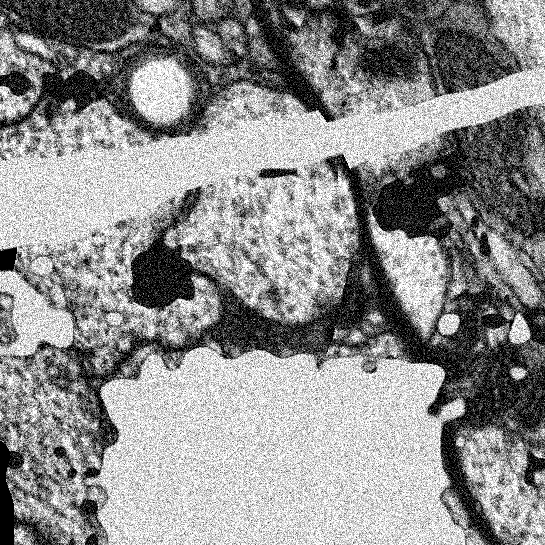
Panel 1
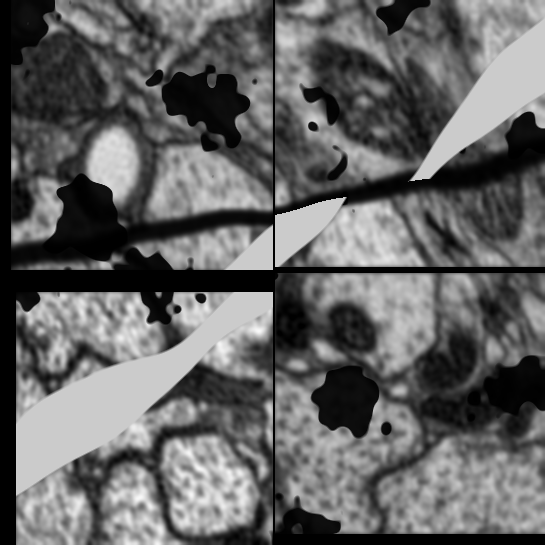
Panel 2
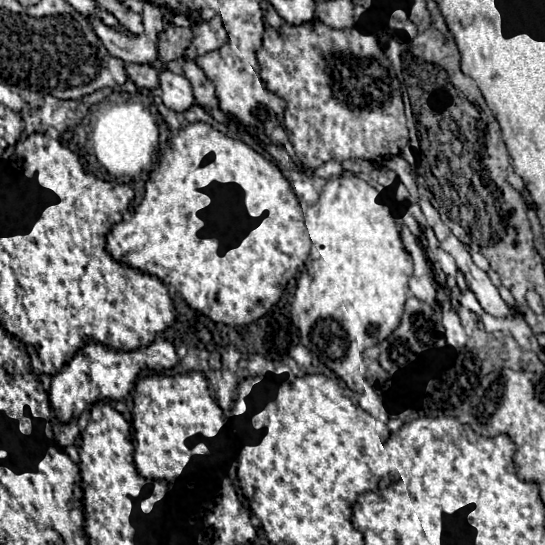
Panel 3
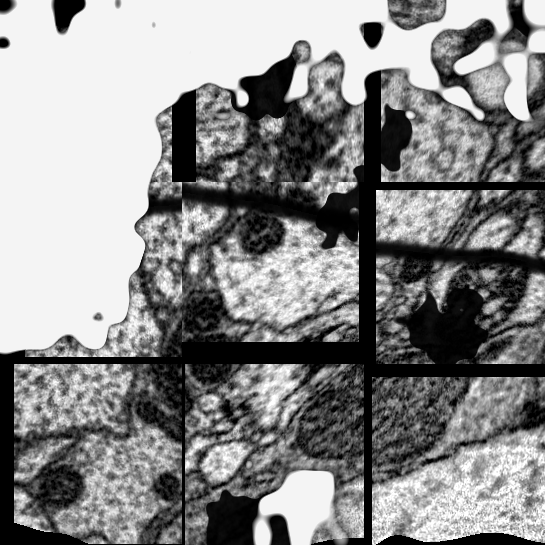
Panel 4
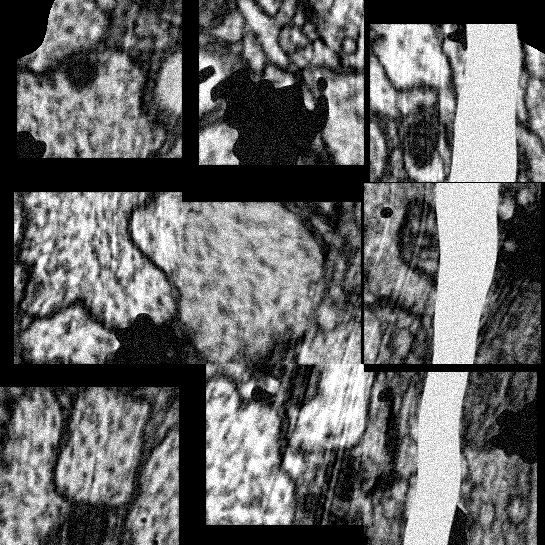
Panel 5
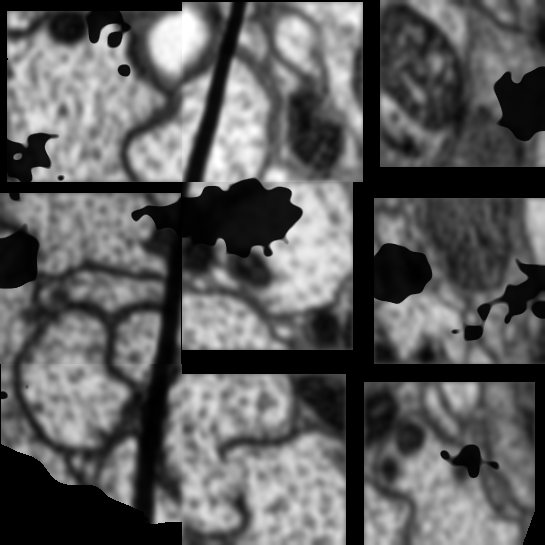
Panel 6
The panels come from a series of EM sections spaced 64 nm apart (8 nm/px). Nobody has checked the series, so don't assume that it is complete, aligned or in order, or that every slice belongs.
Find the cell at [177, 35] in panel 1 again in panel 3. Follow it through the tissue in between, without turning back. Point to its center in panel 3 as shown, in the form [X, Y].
[146, 77]

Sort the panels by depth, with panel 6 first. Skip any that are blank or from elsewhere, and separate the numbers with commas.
6, 4, 2, 5, 3, 1

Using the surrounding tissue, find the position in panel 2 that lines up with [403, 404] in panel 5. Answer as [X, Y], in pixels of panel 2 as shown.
[448, 224]

